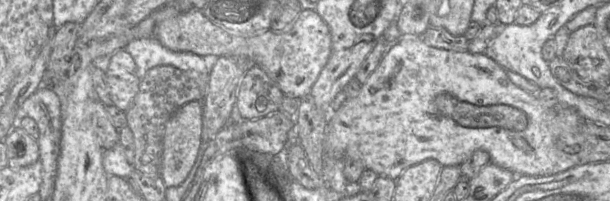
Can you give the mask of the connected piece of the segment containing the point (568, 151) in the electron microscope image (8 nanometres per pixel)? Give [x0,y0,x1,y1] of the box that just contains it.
[325,36,582,180]

